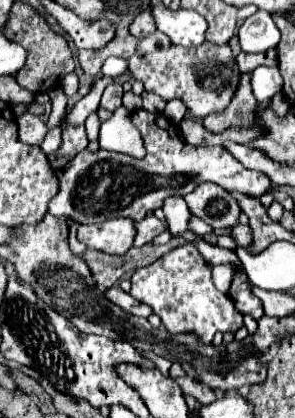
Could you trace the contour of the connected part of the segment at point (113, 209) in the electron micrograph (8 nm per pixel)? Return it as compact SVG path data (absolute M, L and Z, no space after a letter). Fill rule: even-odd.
M140 109L132 113L132 123L142 133L148 151L146 157L134 159L112 151L84 149L70 161L70 165L56 171L58 193L48 203L48 211L54 217L66 217L80 225L102 223L104 219L116 217L140 221L148 211L160 209L166 197L186 195L204 181L214 181L230 193L250 193L250 197L264 195L272 185L266 175L244 169L244 165L230 157L222 147L192 147L184 143L178 137L178 127L162 113Z

